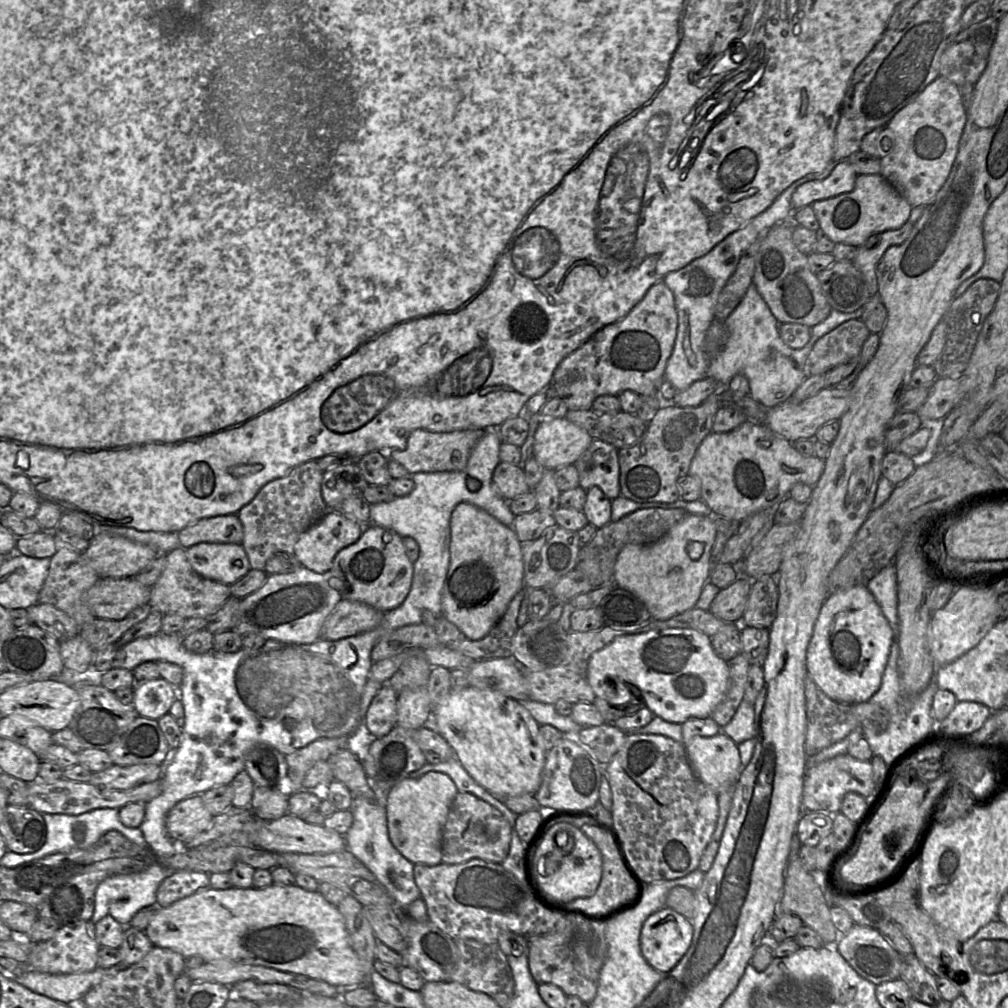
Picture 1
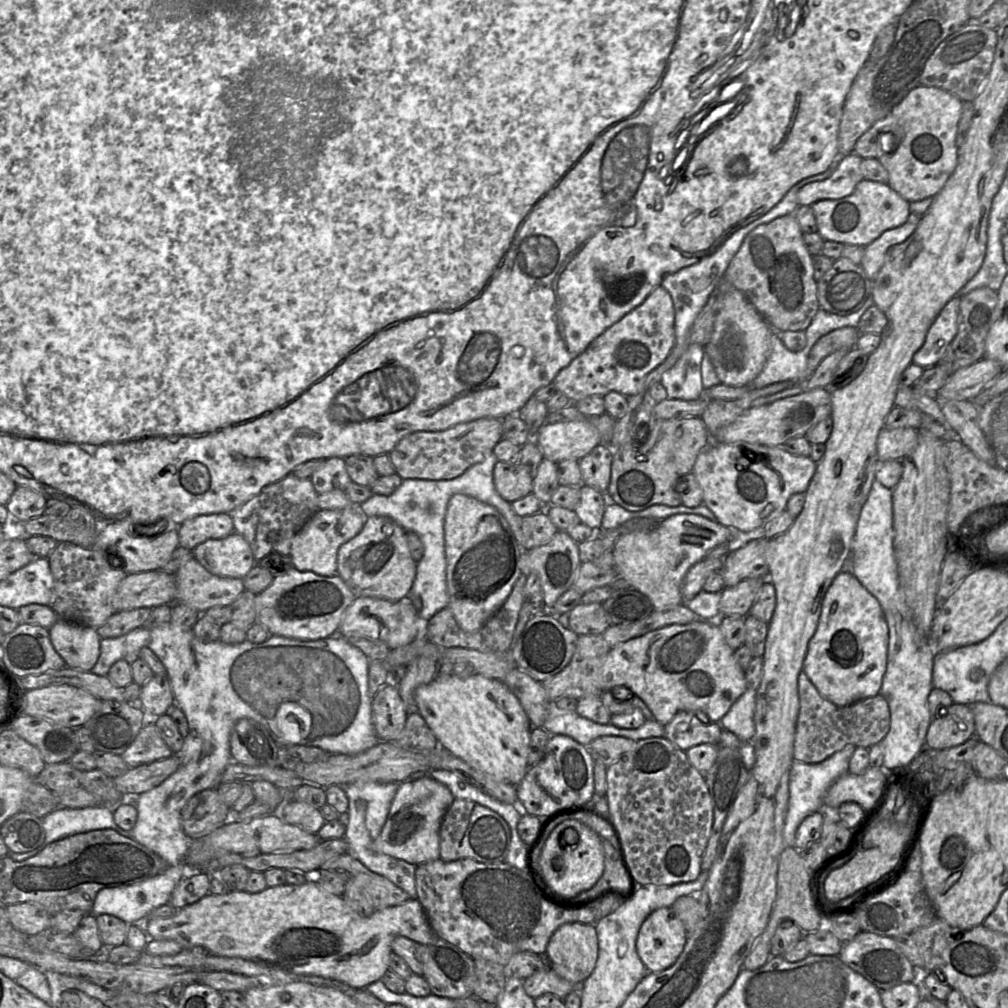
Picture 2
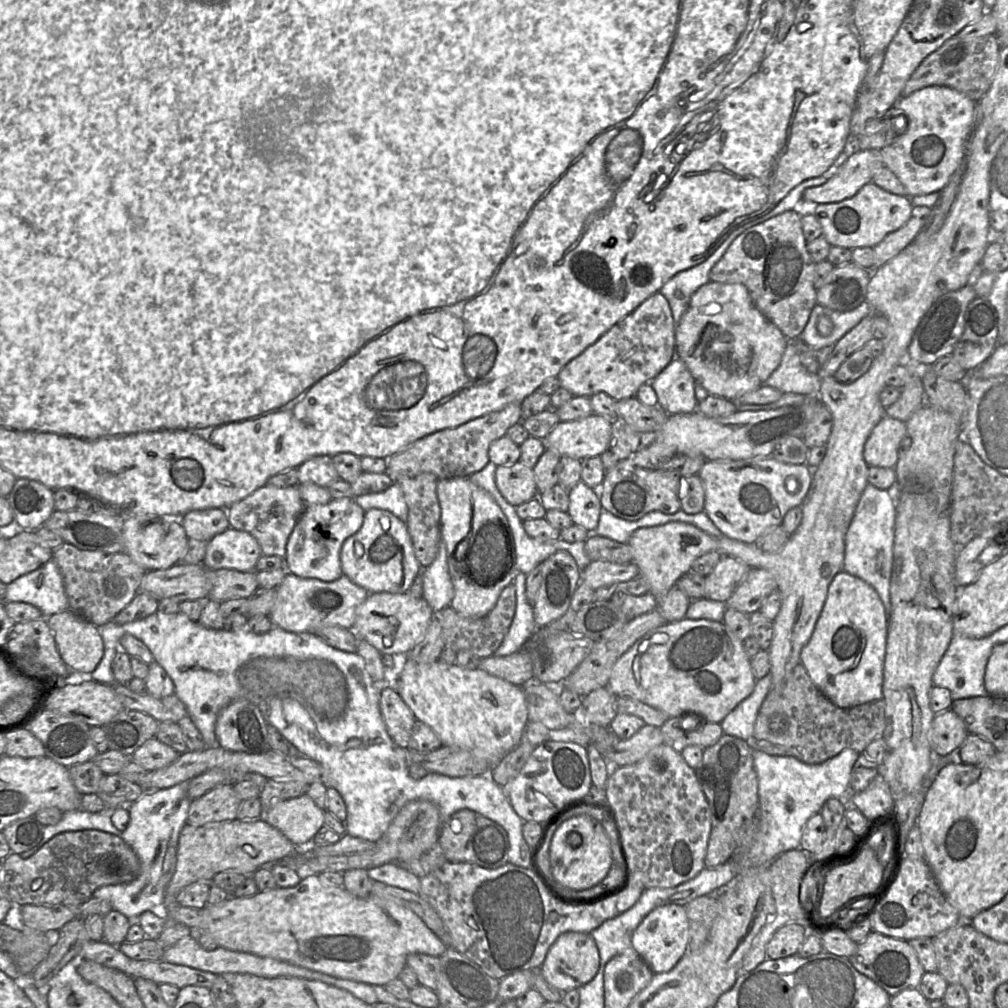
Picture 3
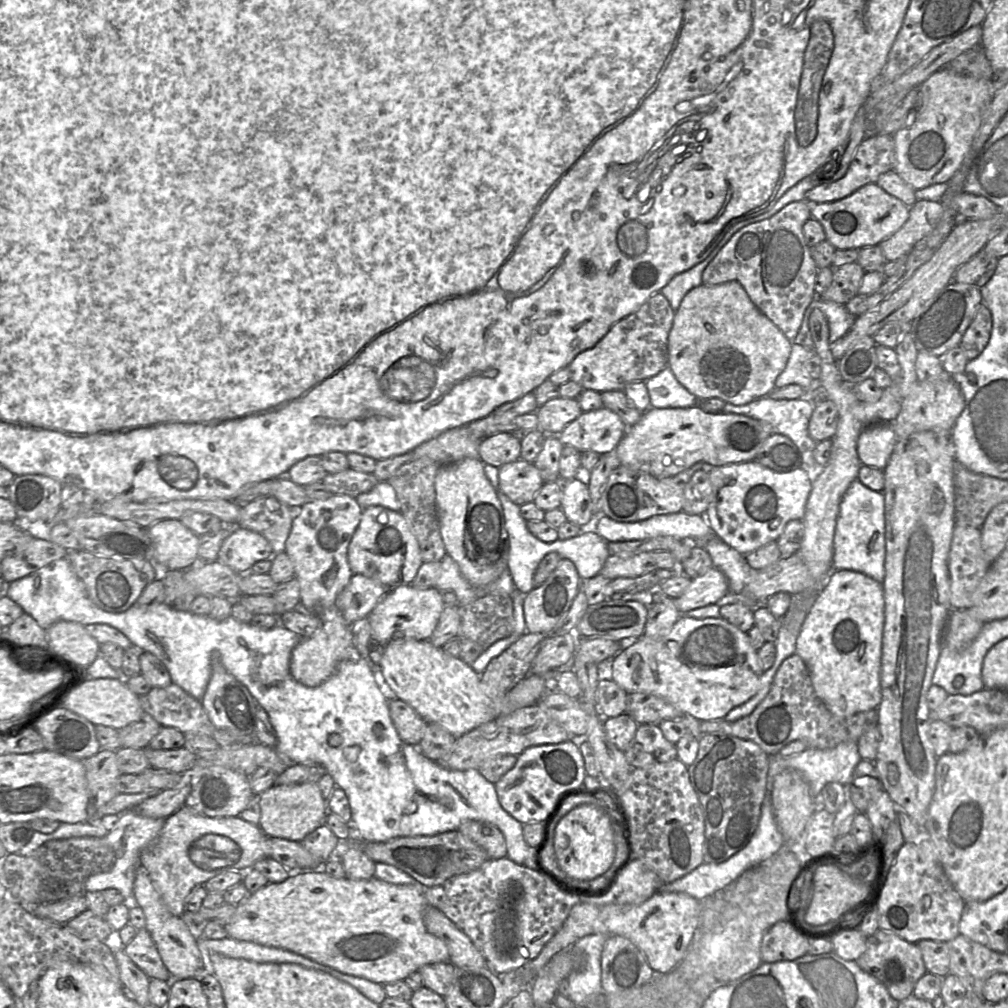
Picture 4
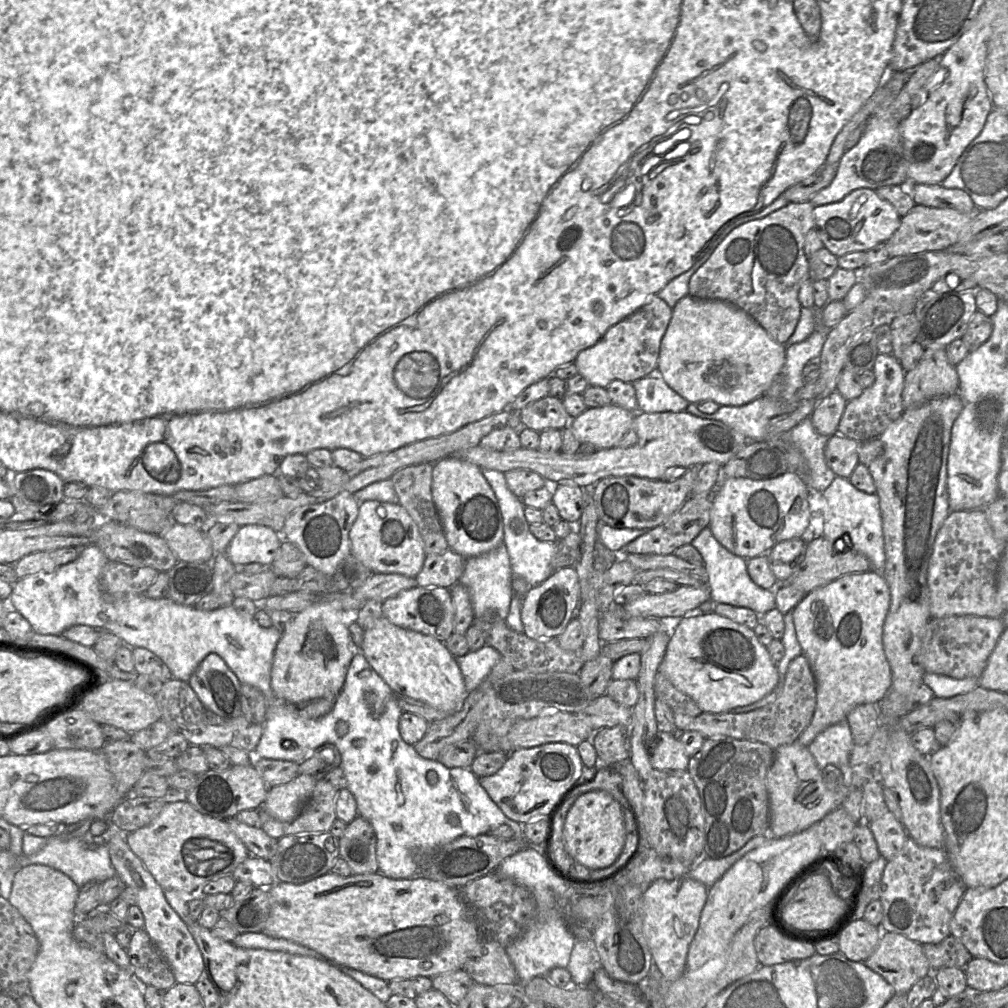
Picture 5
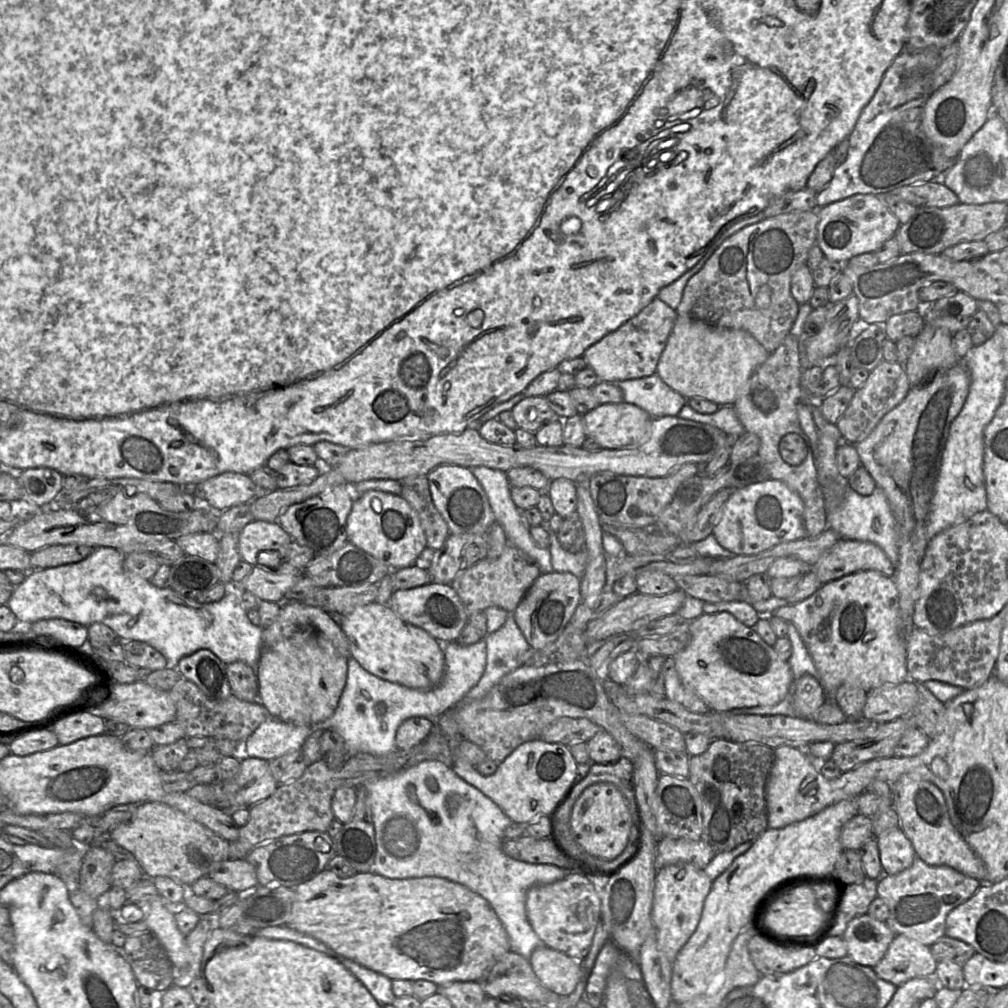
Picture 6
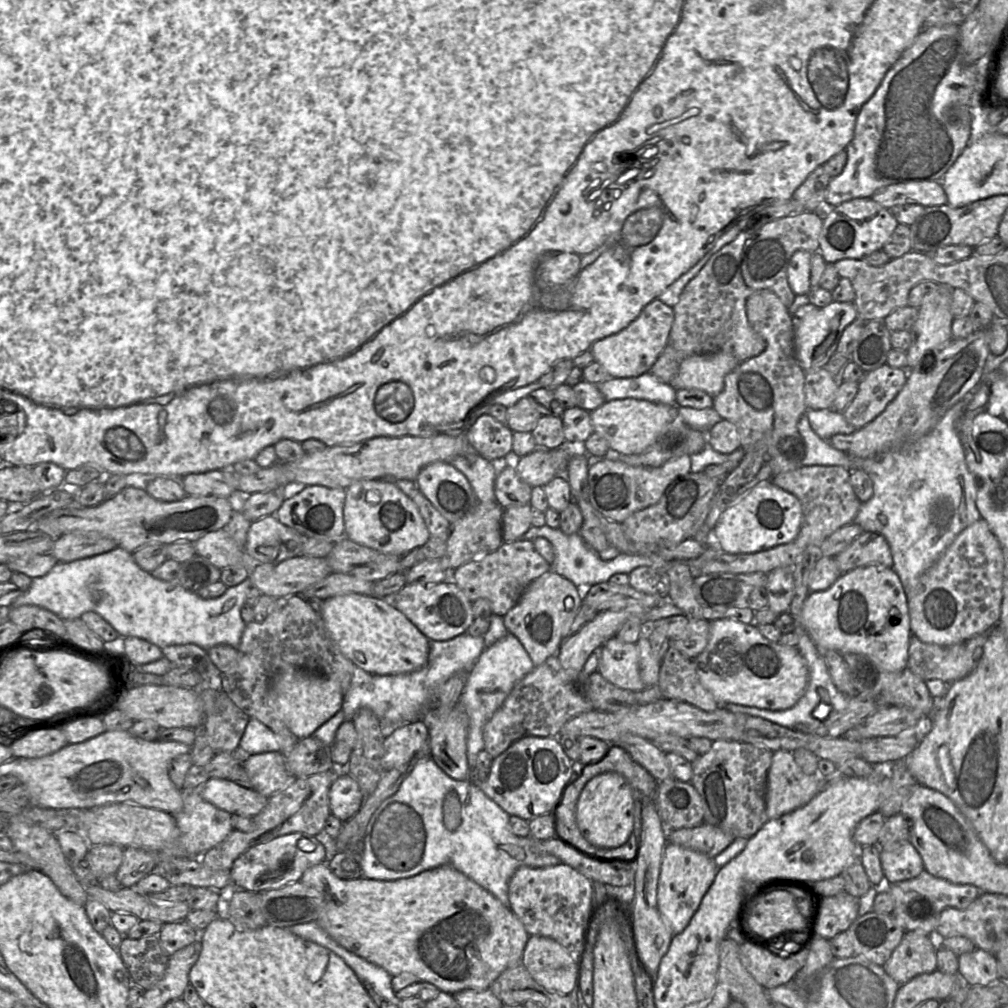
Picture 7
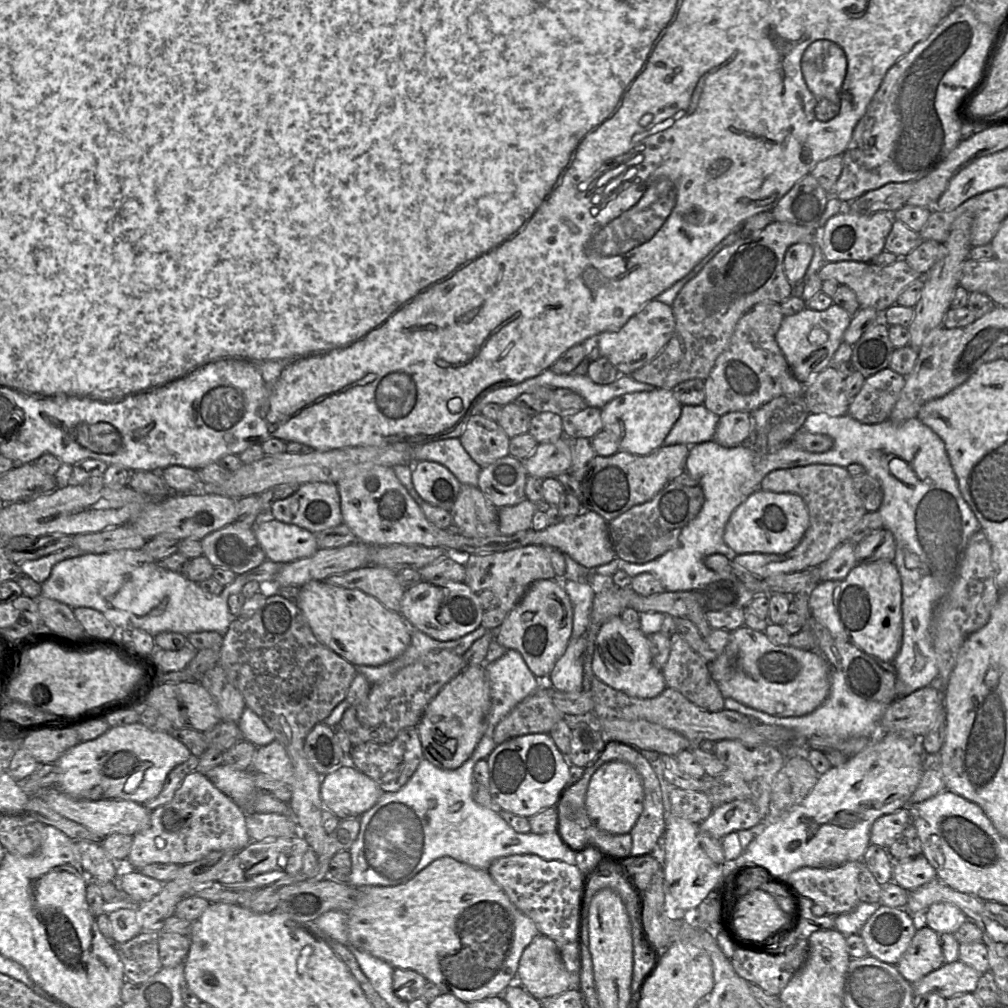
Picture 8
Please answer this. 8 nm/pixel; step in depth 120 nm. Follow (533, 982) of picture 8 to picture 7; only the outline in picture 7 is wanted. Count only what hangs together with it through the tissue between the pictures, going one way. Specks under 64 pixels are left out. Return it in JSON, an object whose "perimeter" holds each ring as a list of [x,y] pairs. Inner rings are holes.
{"perimeter":[[[530,935],[521,963],[539,985],[549,991],[569,995],[575,986],[578,960],[579,957],[569,953],[555,940]]]}

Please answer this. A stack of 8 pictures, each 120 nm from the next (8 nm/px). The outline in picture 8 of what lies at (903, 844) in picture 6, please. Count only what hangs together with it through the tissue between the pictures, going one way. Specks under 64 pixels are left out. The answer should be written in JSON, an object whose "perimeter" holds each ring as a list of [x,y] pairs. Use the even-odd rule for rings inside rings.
{"perimeter":[[[923,854],[905,861],[894,862],[893,880],[907,891],[937,879],[935,869]]]}

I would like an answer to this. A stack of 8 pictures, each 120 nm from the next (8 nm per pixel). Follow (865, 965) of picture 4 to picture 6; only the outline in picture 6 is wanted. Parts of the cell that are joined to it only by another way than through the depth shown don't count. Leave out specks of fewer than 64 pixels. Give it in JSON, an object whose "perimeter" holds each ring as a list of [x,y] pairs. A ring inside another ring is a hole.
{"perimeter":[[[896,934],[884,957],[873,967],[875,973],[896,987],[918,977],[933,977],[937,961],[930,946]]]}

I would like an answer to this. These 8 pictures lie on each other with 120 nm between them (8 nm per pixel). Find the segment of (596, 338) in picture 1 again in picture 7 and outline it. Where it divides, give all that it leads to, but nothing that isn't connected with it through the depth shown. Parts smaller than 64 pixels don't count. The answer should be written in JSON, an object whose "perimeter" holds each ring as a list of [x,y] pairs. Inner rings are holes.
{"perimeter":[[[654,299],[626,328],[593,343],[590,351],[594,361],[606,369],[610,378],[629,378],[648,373],[668,343],[673,321],[673,308]]]}

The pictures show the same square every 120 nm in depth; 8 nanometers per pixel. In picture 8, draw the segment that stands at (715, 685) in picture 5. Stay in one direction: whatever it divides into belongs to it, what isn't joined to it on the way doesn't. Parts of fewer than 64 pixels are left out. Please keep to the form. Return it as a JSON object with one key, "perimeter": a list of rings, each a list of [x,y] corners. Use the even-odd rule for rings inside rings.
{"perimeter":[[[744,625],[730,632],[724,651],[709,664],[712,678],[724,698],[732,698],[748,707],[777,717],[809,714],[827,699],[830,691],[831,666],[820,652],[774,644],[764,632]]]}

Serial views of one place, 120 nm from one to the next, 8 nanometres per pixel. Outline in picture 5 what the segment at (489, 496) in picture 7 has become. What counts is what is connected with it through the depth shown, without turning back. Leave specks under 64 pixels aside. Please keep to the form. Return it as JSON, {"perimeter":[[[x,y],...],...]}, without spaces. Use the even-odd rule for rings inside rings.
{"perimeter":[[[482,469],[482,474],[493,489],[497,498],[504,527],[504,544],[507,548],[514,576],[525,579],[530,589],[544,582],[554,571],[552,558],[557,551],[557,540],[545,542],[537,539],[529,529],[530,524],[524,516],[522,500],[508,488],[504,473],[497,470]]]}

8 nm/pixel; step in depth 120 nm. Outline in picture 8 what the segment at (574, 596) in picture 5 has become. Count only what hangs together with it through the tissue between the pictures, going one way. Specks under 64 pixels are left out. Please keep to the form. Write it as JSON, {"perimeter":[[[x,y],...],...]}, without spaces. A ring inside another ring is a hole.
{"perimeter":[[[540,579],[528,587],[520,602],[509,611],[495,631],[495,640],[518,651],[536,678],[546,678],[572,638],[572,628],[573,607],[562,580]]]}

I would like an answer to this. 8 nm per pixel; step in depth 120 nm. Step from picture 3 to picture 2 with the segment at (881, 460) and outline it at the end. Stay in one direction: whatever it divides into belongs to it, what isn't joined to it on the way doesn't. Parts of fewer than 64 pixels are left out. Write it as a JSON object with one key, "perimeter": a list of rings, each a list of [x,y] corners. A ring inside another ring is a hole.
{"perimeter":[[[883,427],[877,438],[877,457],[880,460],[902,460],[918,443],[918,430],[910,427]]]}

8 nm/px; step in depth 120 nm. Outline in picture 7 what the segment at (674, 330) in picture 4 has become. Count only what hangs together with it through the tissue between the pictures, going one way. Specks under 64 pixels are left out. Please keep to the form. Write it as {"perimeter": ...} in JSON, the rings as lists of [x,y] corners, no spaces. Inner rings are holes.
{"perimeter":[[[730,352],[693,355],[680,364],[678,373],[669,385],[676,391],[701,390],[715,397],[722,392],[726,375],[739,364],[739,360]]]}

